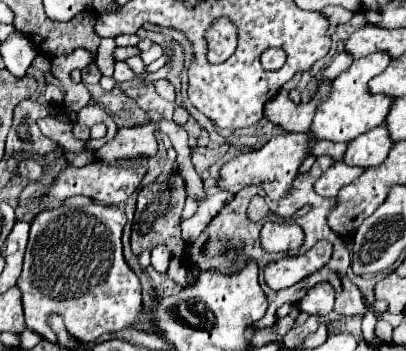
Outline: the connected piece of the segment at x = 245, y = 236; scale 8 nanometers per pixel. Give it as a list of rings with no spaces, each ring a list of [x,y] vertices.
[[[244,187],[226,207],[218,211],[218,215],[210,221],[210,225],[192,243],[188,243],[186,253],[184,253],[184,263],[188,267],[198,267],[198,271],[220,271],[224,275],[232,275],[234,271],[242,269],[246,259],[254,259],[260,267],[274,261],[270,253],[262,253],[260,241],[258,241],[264,221],[252,223],[246,217],[248,203],[254,195],[260,195],[258,187]]]

